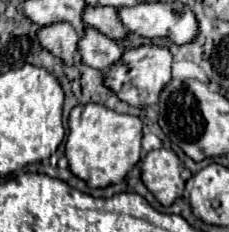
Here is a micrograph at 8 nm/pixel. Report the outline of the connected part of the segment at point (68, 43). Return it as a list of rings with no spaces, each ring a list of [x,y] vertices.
[[[58,22],[58,24],[48,24],[36,30],[36,36],[48,52],[54,56],[62,58],[66,64],[74,64],[72,58],[76,54],[76,42],[78,42],[78,32],[72,28],[72,24]]]

